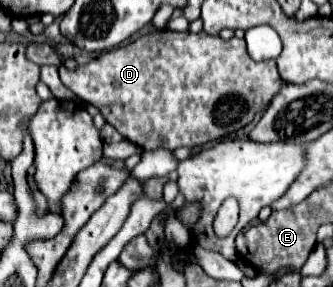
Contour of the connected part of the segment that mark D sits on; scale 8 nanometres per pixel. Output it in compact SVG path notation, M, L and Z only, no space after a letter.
M170 29L142 35L76 71L60 67L60 79L76 97L98 107L118 133L146 151L216 143L246 127L282 87L276 61L252 61L244 39L224 41L204 31L194 35Z

